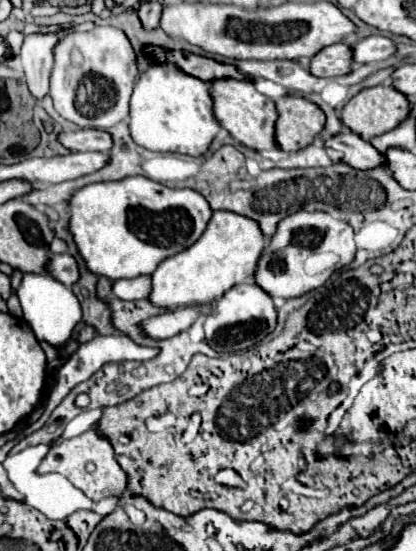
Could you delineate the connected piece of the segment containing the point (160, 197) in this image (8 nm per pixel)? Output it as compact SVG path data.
M143 175L85 185L71 195L67 205L69 233L87 269L111 281L151 275L163 259L191 247L213 213L201 193L163 187Z

